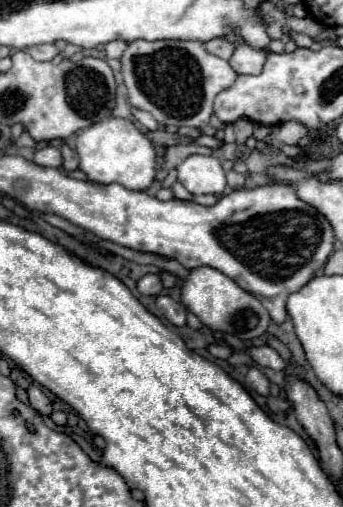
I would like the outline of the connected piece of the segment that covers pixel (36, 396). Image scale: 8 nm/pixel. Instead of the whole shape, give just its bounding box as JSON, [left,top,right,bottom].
[28,384,52,416]

